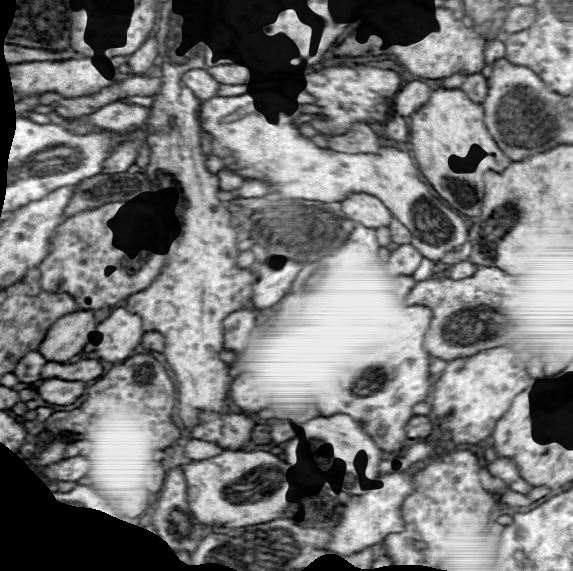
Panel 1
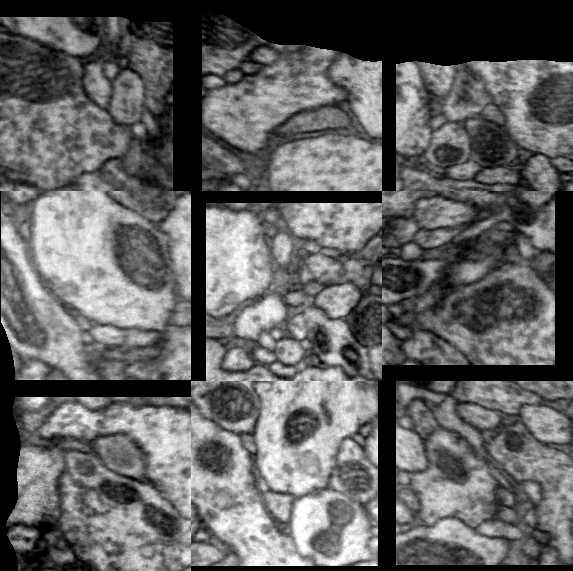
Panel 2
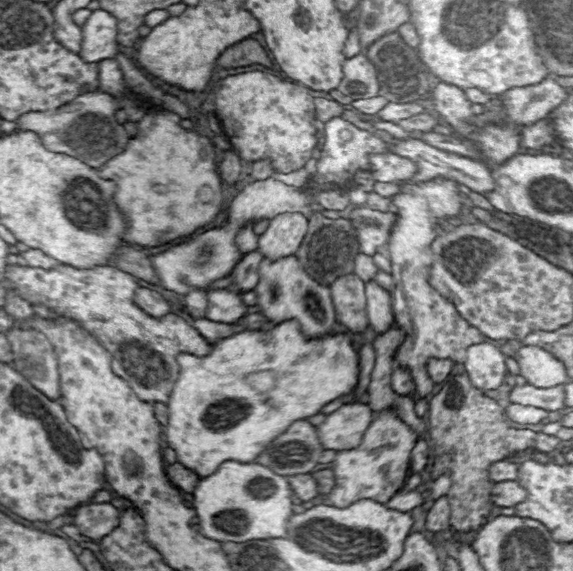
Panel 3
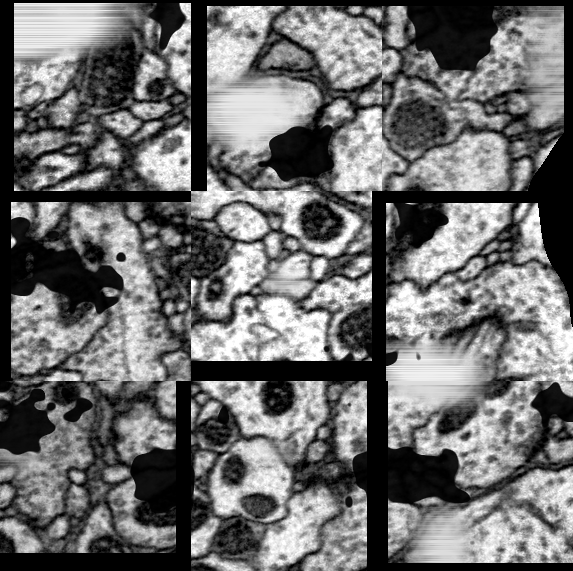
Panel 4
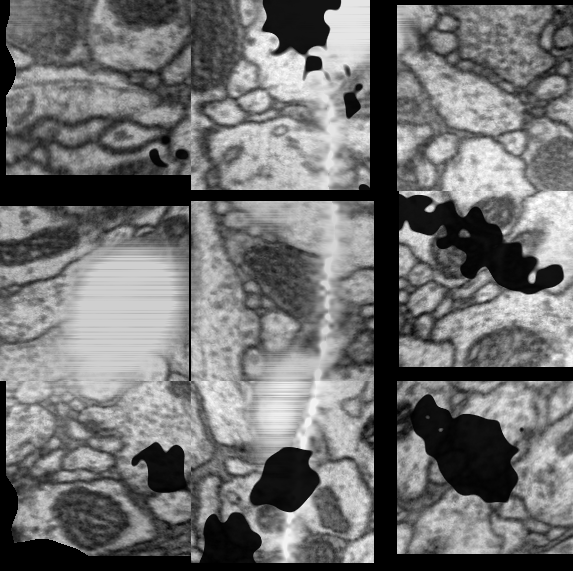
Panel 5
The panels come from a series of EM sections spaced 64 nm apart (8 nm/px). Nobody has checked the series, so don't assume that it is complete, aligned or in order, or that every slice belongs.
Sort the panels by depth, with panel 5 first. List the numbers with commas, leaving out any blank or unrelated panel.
5, 1, 4, 3, 2

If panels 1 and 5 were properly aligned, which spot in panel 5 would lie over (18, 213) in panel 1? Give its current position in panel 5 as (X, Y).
(28, 286)

